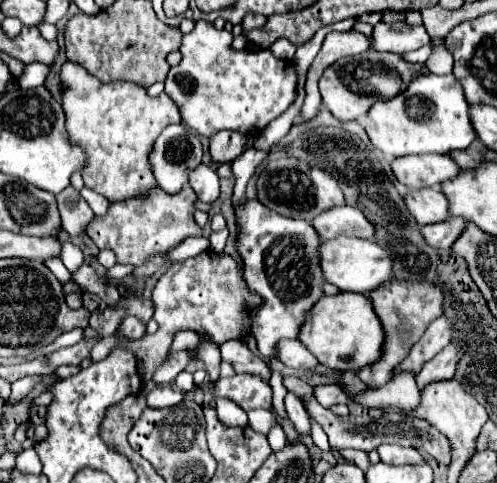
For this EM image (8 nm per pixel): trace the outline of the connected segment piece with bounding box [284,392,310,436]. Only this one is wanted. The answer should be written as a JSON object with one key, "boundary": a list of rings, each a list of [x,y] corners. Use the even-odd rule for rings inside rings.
{"boundary":[[[288,392],[286,398],[284,398],[284,406],[286,406],[286,412],[290,416],[290,420],[294,422],[298,434],[310,434],[310,422],[308,422],[308,416],[306,416],[306,410],[300,402],[300,398],[294,394],[294,392]]]}

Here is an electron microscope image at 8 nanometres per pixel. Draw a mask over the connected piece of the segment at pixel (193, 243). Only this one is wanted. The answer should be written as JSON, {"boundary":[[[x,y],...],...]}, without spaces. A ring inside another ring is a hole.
{"boundary":[[[200,236],[200,238],[186,238],[186,240],[184,240],[182,244],[178,244],[174,250],[170,250],[168,260],[172,260],[172,262],[184,260],[184,258],[196,256],[196,254],[202,252],[204,248],[210,248],[208,238],[204,238],[204,236]]]}

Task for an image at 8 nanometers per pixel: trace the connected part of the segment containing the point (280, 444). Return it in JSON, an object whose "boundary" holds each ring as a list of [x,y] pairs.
{"boundary":[[[274,424],[272,430],[268,432],[268,442],[272,446],[272,450],[278,450],[283,448],[286,444],[286,433],[282,427],[282,424]]]}

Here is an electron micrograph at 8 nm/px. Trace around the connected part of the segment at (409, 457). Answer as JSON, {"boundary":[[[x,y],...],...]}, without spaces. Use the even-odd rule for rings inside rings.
{"boundary":[[[382,444],[378,448],[378,454],[380,454],[380,460],[386,464],[426,464],[426,458],[416,448]]]}

